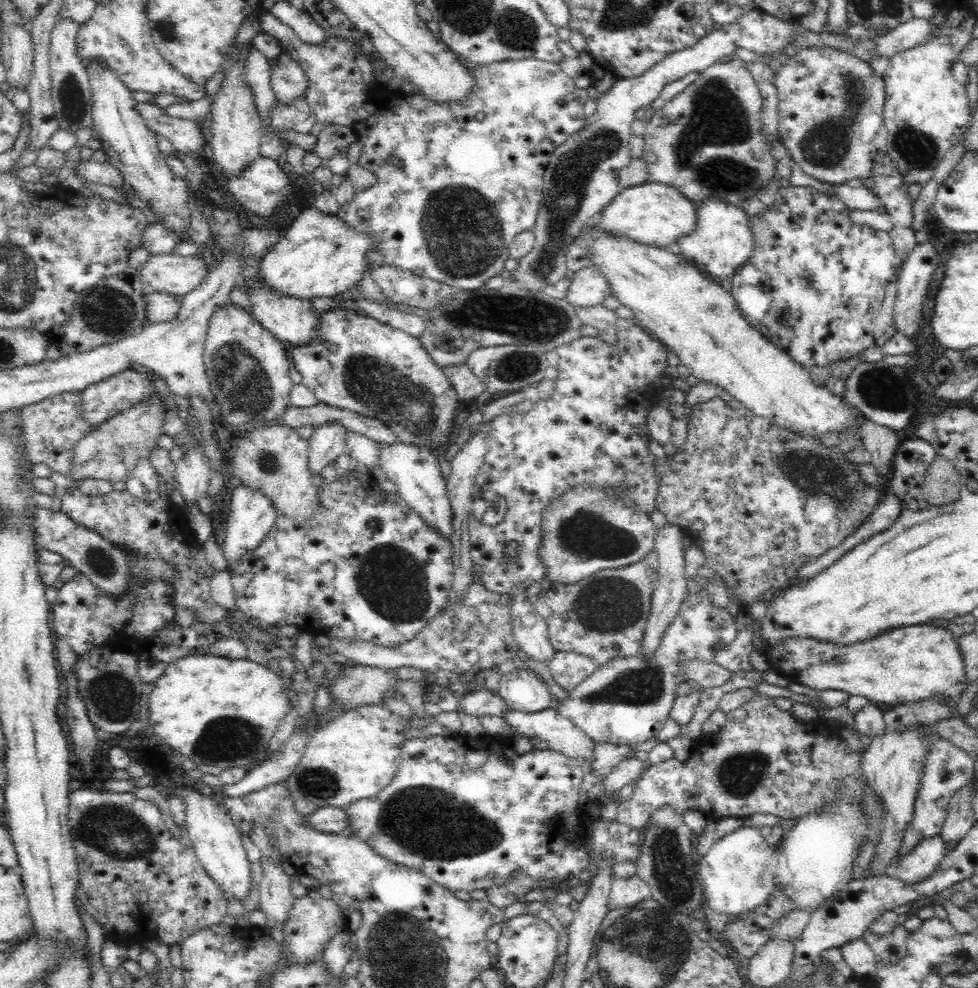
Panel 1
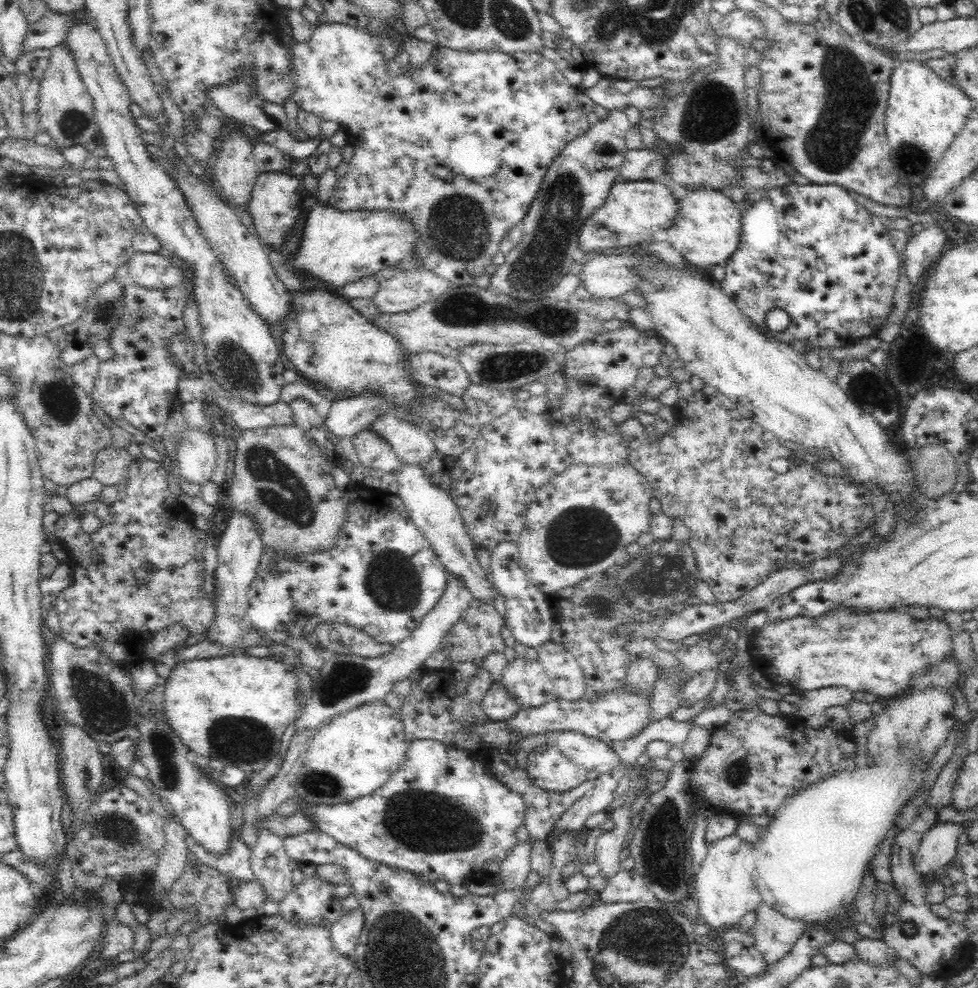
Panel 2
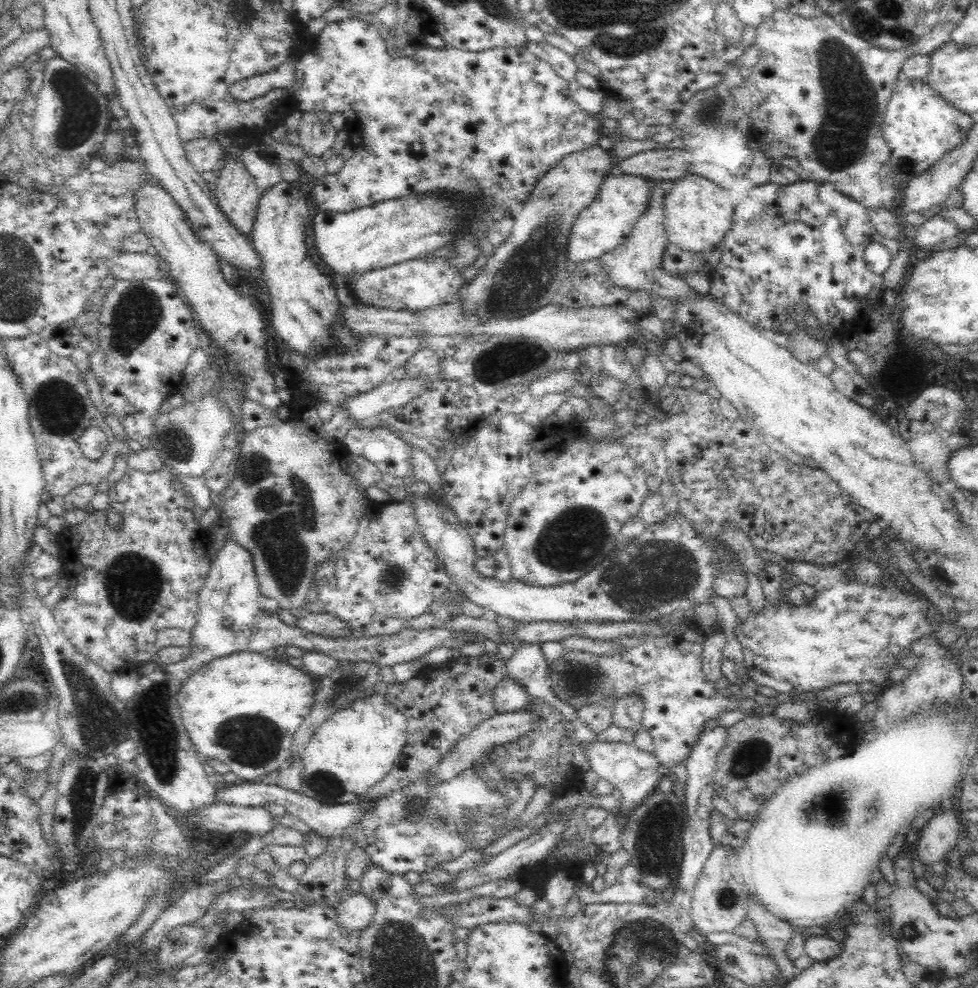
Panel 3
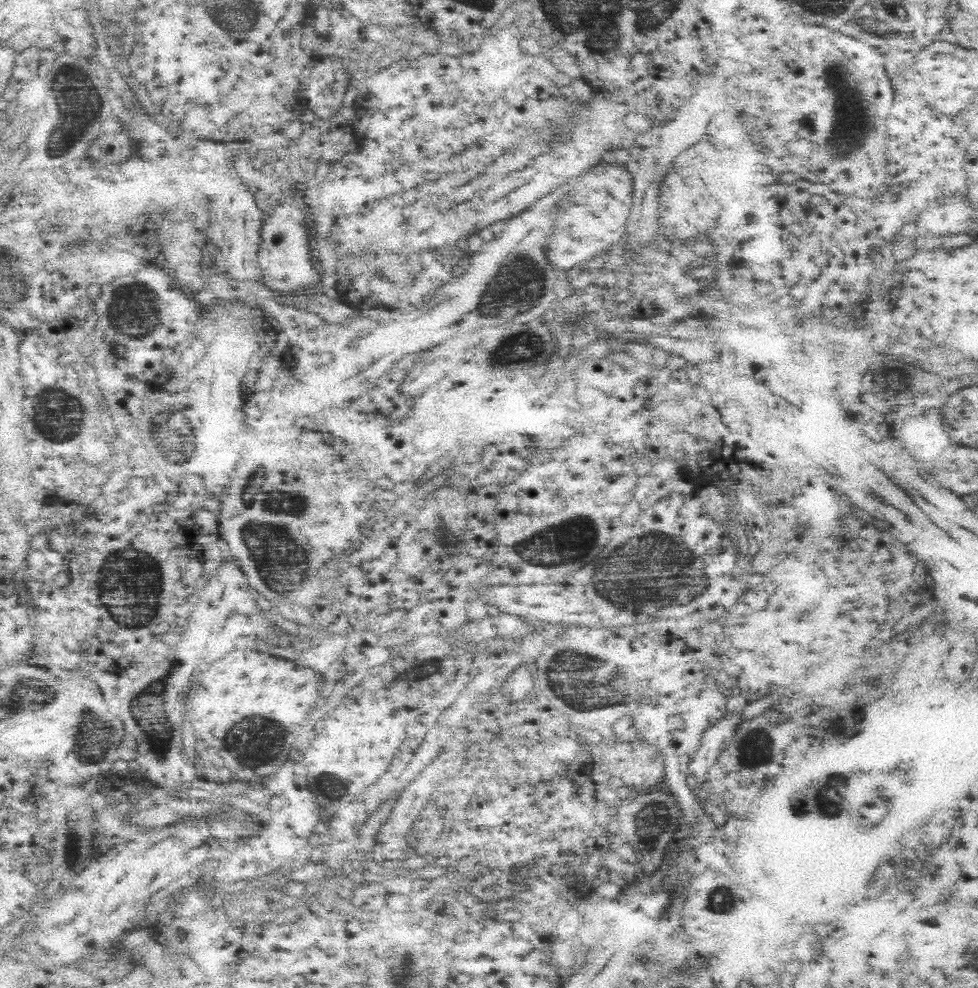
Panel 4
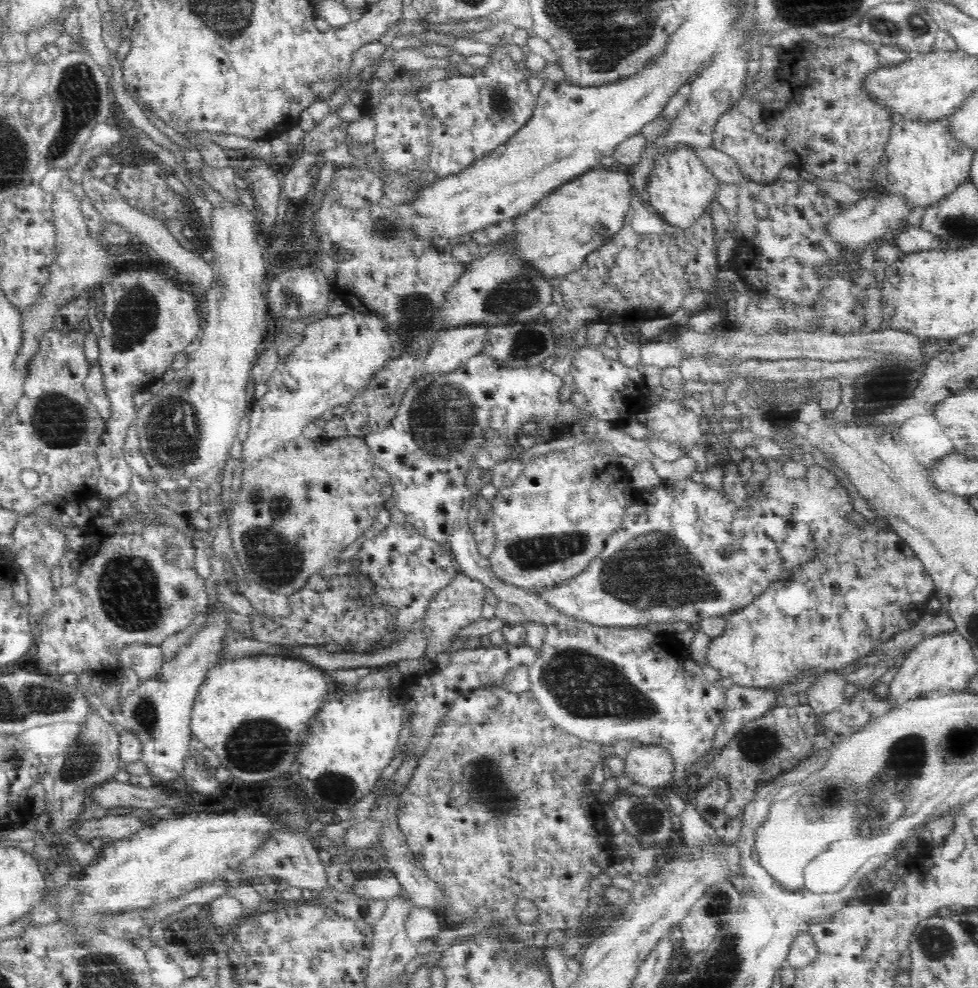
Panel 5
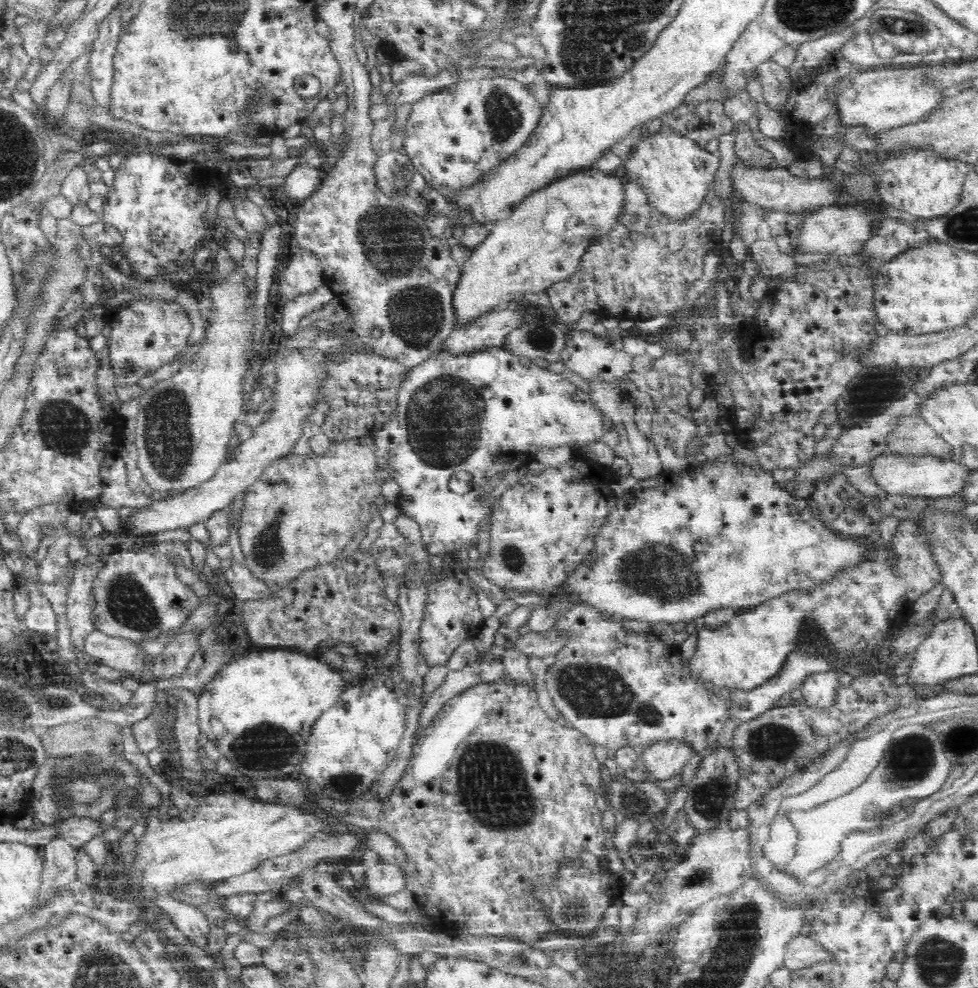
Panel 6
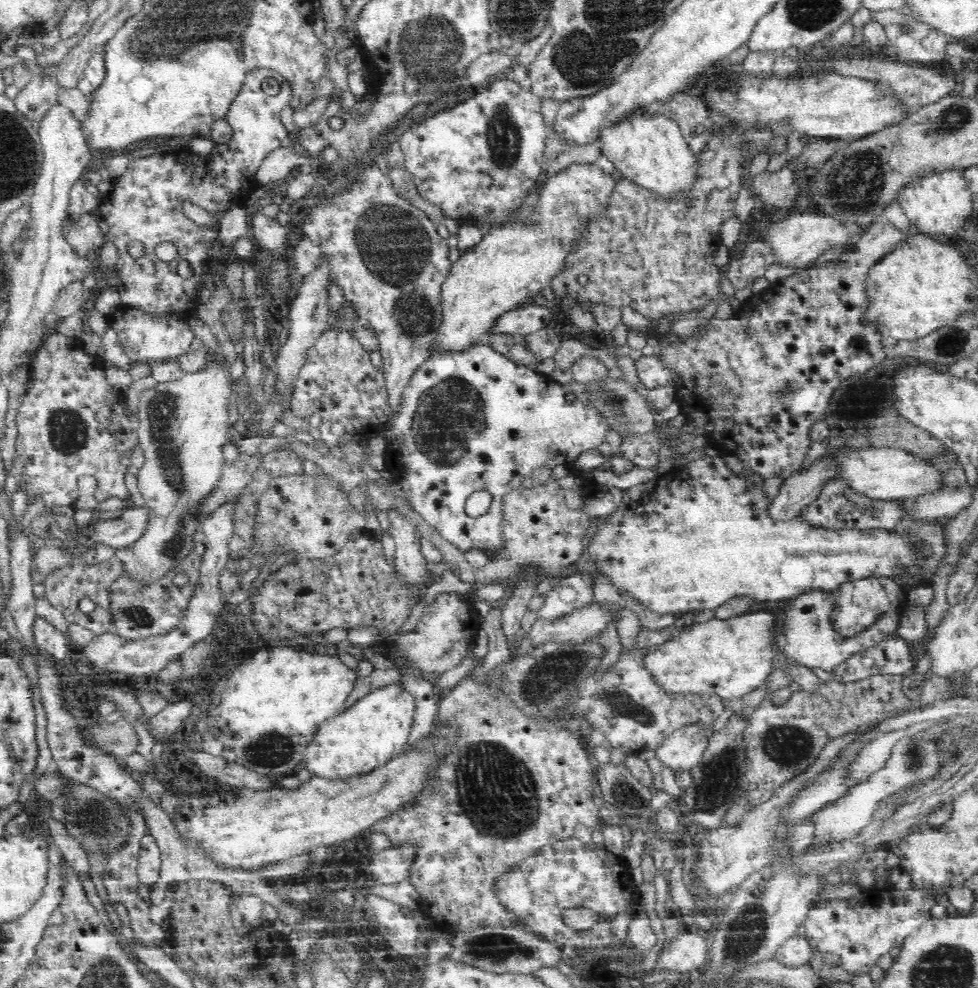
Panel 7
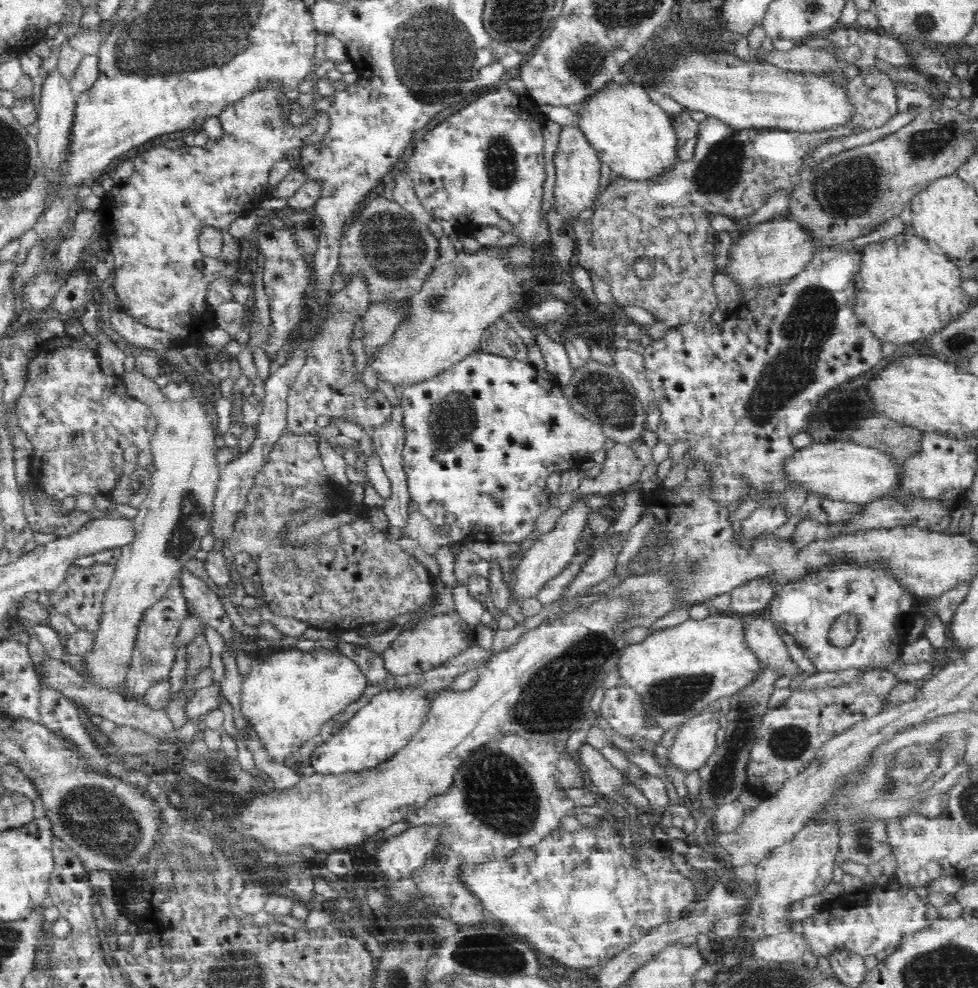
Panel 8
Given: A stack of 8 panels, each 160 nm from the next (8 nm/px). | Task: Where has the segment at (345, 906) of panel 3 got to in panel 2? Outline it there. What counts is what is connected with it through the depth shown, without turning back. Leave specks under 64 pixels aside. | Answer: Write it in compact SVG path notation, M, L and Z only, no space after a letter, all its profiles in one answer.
M360 906L350 913L343 914L331 927L334 949L344 956L353 956L364 924L364 912Z

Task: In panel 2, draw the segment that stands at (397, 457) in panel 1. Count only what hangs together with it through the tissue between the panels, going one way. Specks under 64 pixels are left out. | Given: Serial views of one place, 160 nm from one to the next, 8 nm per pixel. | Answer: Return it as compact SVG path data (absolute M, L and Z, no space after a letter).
M402 465L402 468L396 470L393 476L399 482L396 494L402 499L410 519L415 523L417 530L426 538L426 541L430 543L437 560L442 563L448 574L454 575L456 579L460 579L464 583L474 601L480 601L484 604L503 604L501 593L495 588L488 571L477 559L474 543L468 535L458 507L450 498L446 486L433 485L420 466Z

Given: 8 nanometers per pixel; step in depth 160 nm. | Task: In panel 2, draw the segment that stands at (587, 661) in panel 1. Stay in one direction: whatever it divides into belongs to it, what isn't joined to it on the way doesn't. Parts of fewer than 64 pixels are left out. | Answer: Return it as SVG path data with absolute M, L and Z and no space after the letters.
M546 640L536 649L536 658L543 664L560 699L574 702L584 697L583 671L576 658L564 647L552 640Z

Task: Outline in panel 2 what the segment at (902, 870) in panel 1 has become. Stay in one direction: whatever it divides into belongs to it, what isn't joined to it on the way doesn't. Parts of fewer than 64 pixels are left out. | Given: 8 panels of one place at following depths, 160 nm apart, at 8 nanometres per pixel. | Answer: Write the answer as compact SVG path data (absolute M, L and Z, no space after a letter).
M936 823L926 830L914 860L914 869L920 875L940 875L952 862L959 846L961 826L958 823Z

